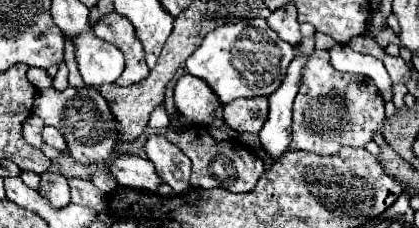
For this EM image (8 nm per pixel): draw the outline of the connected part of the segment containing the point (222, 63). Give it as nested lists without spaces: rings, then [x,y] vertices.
[[[243,19],[235,23],[225,23],[213,31],[209,31],[187,59],[187,71],[211,85],[217,97],[223,103],[231,103],[237,97],[255,97],[269,95],[283,81],[287,67],[293,59],[293,47],[279,39],[271,27],[261,25],[255,27]]]

